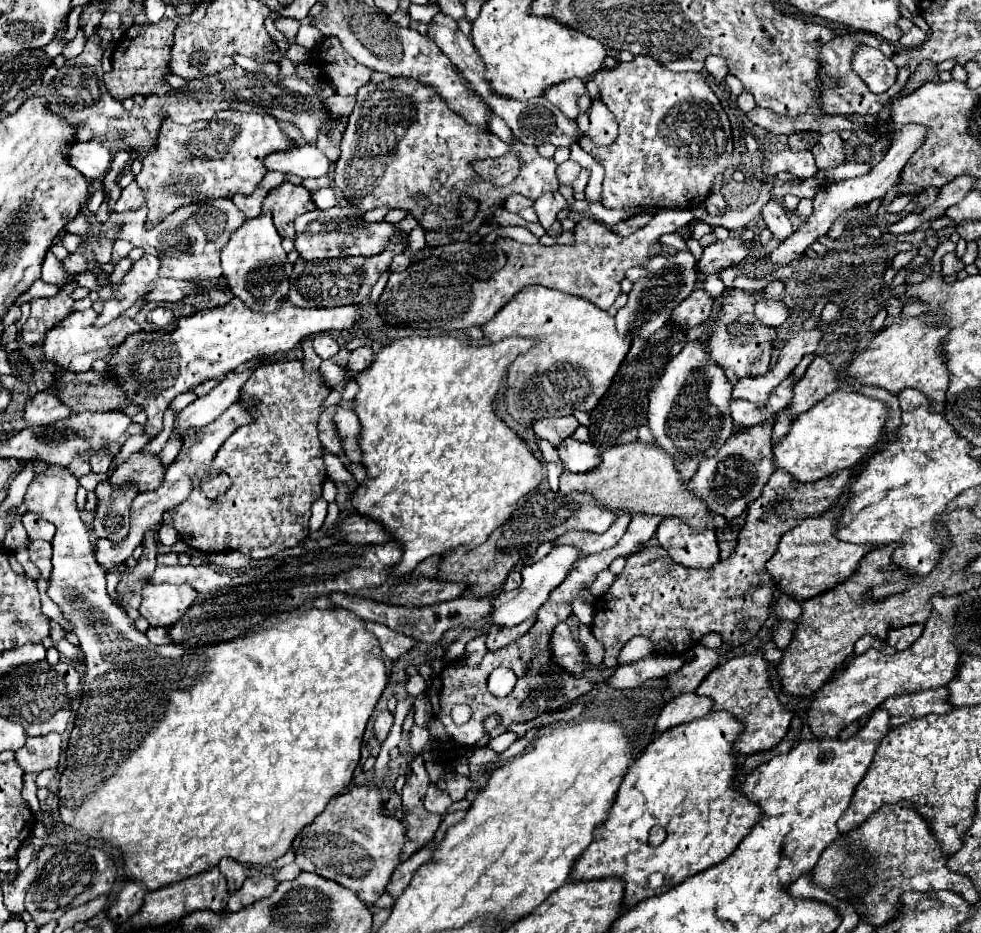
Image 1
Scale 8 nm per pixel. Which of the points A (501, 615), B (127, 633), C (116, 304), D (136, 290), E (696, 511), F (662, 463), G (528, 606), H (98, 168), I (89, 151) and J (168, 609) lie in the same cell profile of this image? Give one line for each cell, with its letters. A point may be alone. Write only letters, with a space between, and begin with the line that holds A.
A G
B
C D
E F
H I
J

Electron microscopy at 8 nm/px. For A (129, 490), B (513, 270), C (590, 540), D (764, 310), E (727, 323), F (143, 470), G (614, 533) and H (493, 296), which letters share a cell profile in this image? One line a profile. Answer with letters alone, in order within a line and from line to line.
A
B H
C G
D
E
F

